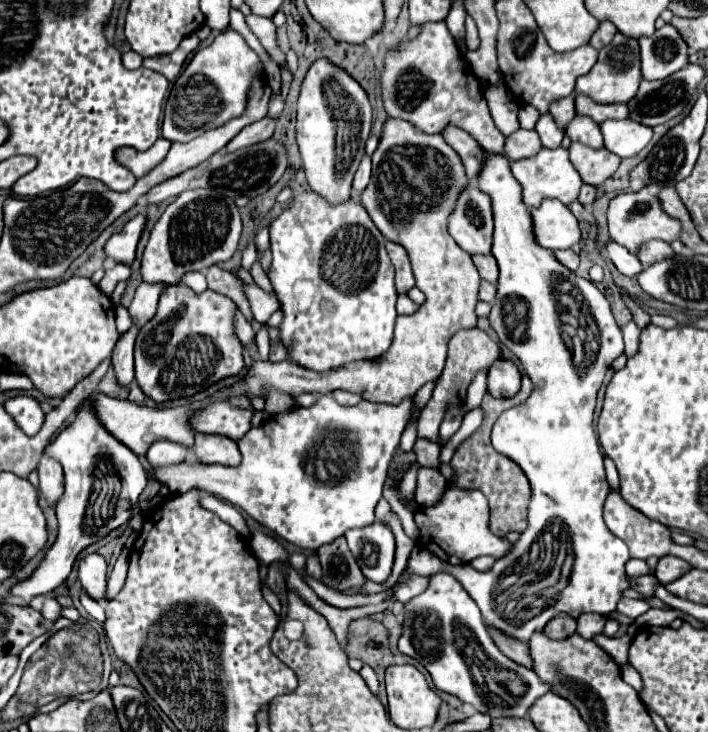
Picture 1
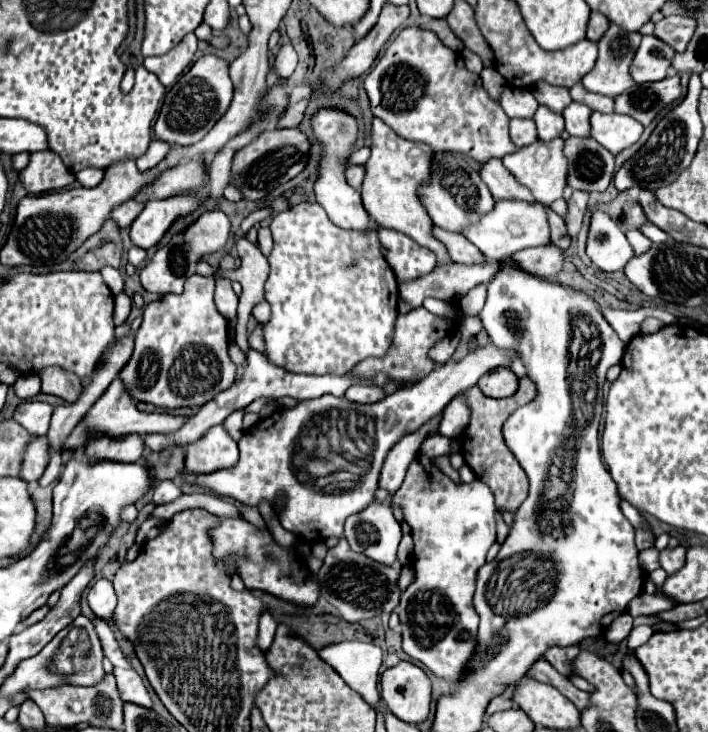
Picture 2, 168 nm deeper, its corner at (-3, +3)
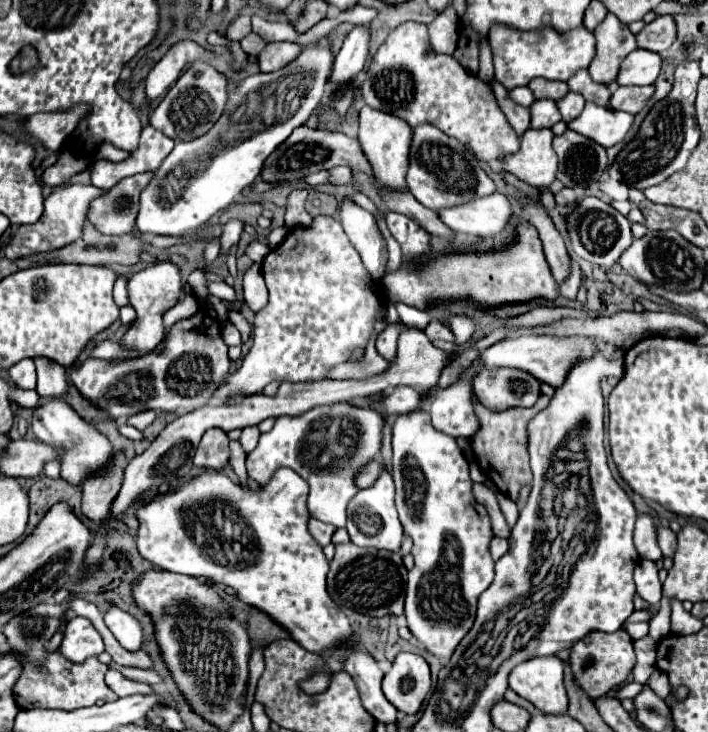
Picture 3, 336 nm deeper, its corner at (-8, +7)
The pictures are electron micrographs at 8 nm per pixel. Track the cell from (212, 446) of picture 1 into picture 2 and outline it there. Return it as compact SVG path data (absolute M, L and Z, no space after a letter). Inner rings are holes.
M224 425L208 429L196 443L188 445L186 473L206 475L236 465L238 445L232 441Z

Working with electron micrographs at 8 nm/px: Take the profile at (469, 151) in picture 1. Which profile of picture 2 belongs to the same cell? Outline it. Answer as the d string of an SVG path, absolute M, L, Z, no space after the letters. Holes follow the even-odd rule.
M492 159L484 163L480 169L480 177L492 191L494 199L514 199L514 201L526 201L526 203L536 201L532 193L524 185L520 185L516 177L512 177L512 173L502 165L500 159Z

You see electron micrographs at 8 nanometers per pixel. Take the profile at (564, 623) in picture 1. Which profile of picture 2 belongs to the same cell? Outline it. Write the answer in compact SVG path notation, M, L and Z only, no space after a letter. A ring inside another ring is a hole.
M572 645L568 649L550 649L546 653L546 661L564 677L570 677L574 675L572 671L572 665L574 665L574 659L578 657L578 645Z

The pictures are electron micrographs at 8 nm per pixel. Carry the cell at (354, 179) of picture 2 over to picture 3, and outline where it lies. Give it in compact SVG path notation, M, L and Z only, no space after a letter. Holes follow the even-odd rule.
M335 167L331 171L329 181L335 183L335 185L347 185L347 183L351 183L351 179L353 179L353 171L349 167Z

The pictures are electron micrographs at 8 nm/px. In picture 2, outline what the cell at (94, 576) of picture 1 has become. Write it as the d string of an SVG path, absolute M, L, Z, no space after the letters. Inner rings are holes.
M96 579L88 591L88 605L98 619L112 621L116 609L116 593L108 579Z

